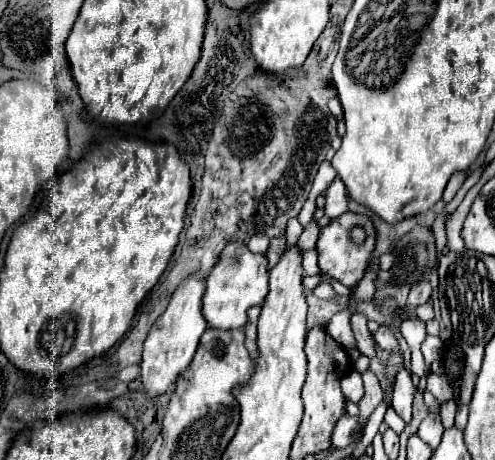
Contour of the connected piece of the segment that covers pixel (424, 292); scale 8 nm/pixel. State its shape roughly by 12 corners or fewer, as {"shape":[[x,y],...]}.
{"shape":[[426,279],[412,285],[408,305],[424,305],[432,293]]}

